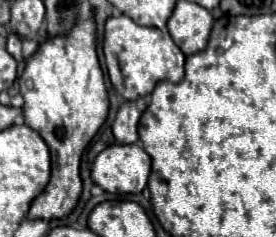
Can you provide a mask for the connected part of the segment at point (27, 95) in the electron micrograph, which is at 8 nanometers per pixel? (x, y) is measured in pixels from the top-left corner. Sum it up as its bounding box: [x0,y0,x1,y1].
[19,16,109,220]

